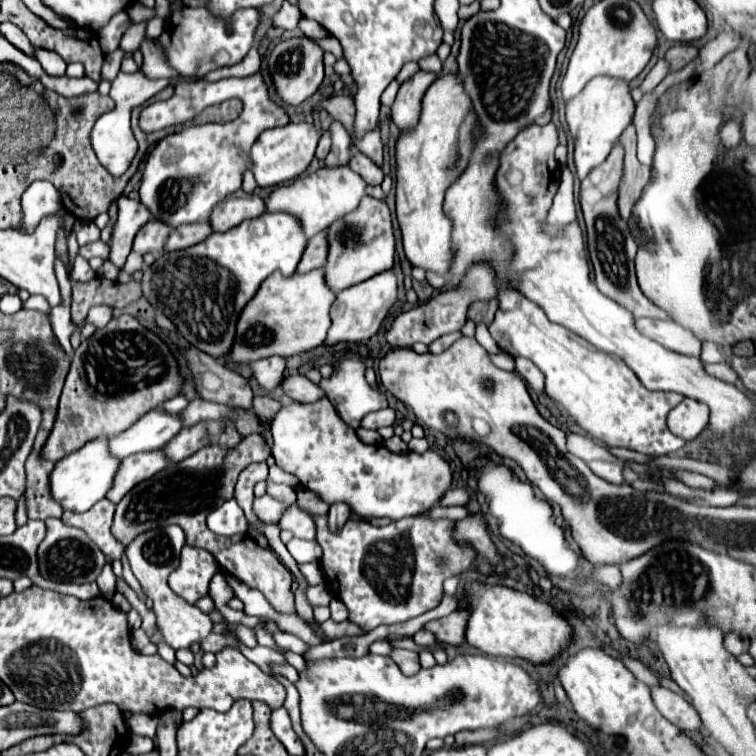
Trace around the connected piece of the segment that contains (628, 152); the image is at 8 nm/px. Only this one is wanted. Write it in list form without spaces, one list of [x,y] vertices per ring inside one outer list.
[[[629,125],[625,133],[621,133],[619,143],[625,147],[625,177],[621,177],[617,207],[619,207],[621,217],[629,219],[635,201],[641,197],[643,187],[649,183],[649,177],[645,177],[645,171],[637,167],[641,163],[637,161],[637,155],[635,155],[635,127],[633,125]]]

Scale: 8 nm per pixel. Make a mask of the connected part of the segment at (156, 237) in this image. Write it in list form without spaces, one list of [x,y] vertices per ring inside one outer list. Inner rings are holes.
[[[151,219],[149,223],[145,223],[145,225],[137,231],[135,243],[133,243],[133,251],[141,253],[141,255],[145,255],[145,253],[161,255],[161,253],[165,253],[165,251],[163,251],[163,245],[165,245],[169,233],[171,233],[169,225],[165,225],[163,221],[153,221],[153,219]]]

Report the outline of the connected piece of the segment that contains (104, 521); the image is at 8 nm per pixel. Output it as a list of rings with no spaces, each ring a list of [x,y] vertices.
[[[101,499],[89,511],[85,511],[85,513],[65,511],[61,519],[67,525],[83,529],[93,539],[93,543],[99,545],[99,549],[103,553],[107,553],[111,559],[121,559],[125,549],[109,531],[111,521],[113,521],[113,513],[115,513],[115,505],[111,501],[107,501],[107,499]]]

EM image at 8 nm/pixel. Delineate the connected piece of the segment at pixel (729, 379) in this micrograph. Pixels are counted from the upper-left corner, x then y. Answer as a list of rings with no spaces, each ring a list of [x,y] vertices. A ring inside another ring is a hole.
[[[721,363],[721,365],[705,365],[705,371],[709,375],[713,375],[713,377],[725,381],[725,383],[737,383],[737,379],[739,379],[737,373],[729,365],[725,365],[725,363]]]

